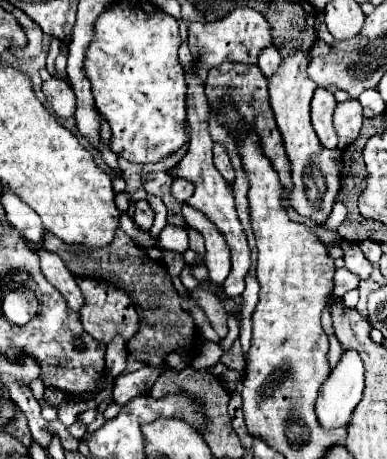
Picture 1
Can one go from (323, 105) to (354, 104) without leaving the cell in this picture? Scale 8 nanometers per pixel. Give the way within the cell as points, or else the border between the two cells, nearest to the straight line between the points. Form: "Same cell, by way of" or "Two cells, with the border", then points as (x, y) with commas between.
Two cells, with the border (337, 103), (337, 107), (335, 108), (333, 114), (333, 126), (339, 137), (338, 148)

